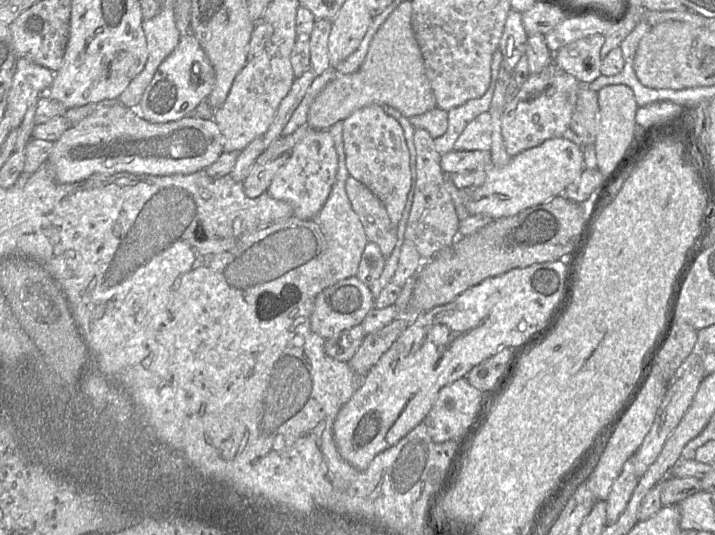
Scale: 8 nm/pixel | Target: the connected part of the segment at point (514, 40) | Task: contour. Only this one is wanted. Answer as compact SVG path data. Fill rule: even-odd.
M511 9L499 43L499 50L505 60L505 68L508 65L513 70L521 56L526 53L527 38L528 35L522 23L522 13Z

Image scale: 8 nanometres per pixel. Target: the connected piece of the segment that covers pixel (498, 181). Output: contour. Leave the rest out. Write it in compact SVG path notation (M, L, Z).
M564 137L545 140L512 157L503 167L487 166L483 185L470 189L466 194L466 209L470 215L482 213L493 219L514 216L563 194L566 187L579 178L584 168L583 146Z

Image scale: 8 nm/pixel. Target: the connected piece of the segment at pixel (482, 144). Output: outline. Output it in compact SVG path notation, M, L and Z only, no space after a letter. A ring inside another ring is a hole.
M483 112L467 124L453 145L455 151L490 151L491 116Z

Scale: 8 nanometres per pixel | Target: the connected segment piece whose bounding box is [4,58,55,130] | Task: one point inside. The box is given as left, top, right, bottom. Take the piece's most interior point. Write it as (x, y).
(30, 81)

